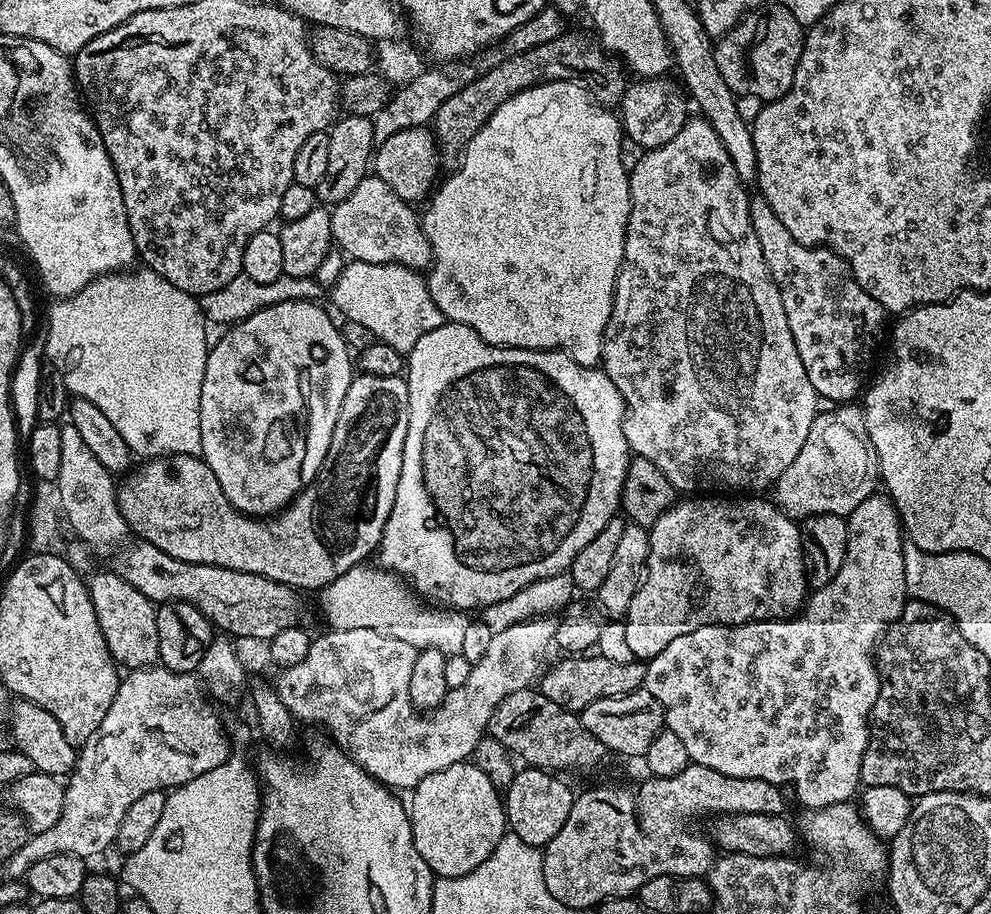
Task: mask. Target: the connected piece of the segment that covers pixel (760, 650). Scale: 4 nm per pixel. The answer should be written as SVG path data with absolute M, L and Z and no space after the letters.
M887 494L867 497L846 519L848 541L846 542L846 558L842 558L842 570L838 570L838 574L834 574L834 578L830 578L826 586L815 589L807 597L806 603L798 614L793 614L783 620L752 620L749 624L698 626L698 630L690 630L690 634L682 634L674 638L674 642L670 642L670 646L666 646L662 654L647 661L644 669L644 687L650 694L654 694L654 698L658 698L664 711L667 731L678 734L679 740L686 746L686 754L691 763L698 766L710 766L710 770L718 770L718 774L726 774L730 778L762 778L762 782L781 786L789 784L796 791L797 798L804 803L805 809L846 804L857 795L861 787L862 754L866 754L868 745L868 721L872 718L872 707L880 693L880 675L876 672L875 658L877 645L902 614L904 605L910 599L906 590L906 574L904 573L906 537L900 523L900 515L892 499Z

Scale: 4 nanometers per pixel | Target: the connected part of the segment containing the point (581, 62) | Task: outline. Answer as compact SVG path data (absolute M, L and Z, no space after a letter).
M565 31L563 35L546 42L545 45L534 46L525 53L510 57L501 65L488 73L482 74L476 81L463 86L456 94L442 101L434 119L434 133L439 151L444 156L459 157L464 148L486 126L486 122L514 94L547 80L575 80L584 85L592 94L597 104L612 106L619 101L626 87L625 69L619 59L613 58L600 47L595 39L583 36L580 32Z

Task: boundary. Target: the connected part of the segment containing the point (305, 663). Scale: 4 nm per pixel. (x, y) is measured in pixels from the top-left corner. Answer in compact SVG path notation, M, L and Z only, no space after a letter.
M324 630L324 633L313 639L308 656L298 662L298 666L283 669L279 673L280 682L278 681L278 691L282 702L289 708L294 721L304 724L324 723L324 728L329 732L331 743L340 748L347 756L352 758L355 764L365 768L381 784L393 790L411 790L426 778L426 774L434 774L438 770L446 770L446 766L465 763L473 755L469 748L466 748L466 722L460 722L460 716L452 712L442 712L440 718L427 722L423 714L417 715L412 707L410 700L410 677L411 671L414 670L414 662L417 661L419 649L416 649L410 642L399 641L398 638L390 638L386 634L378 634L376 630Z

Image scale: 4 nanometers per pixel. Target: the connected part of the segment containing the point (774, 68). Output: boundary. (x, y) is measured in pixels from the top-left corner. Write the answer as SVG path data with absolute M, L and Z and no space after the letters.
M778 2L767 4L748 13L714 44L718 70L726 78L726 86L737 96L757 95L763 102L782 98L790 90L806 35L790 10Z

